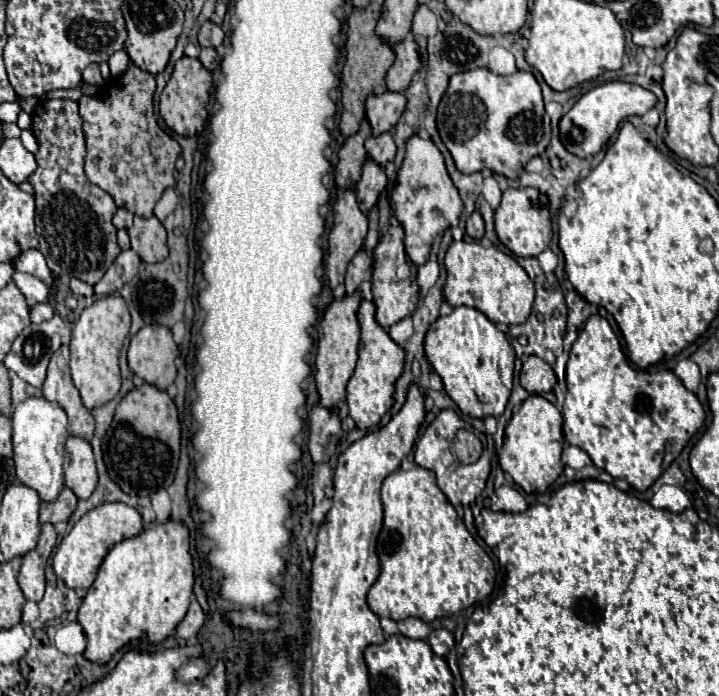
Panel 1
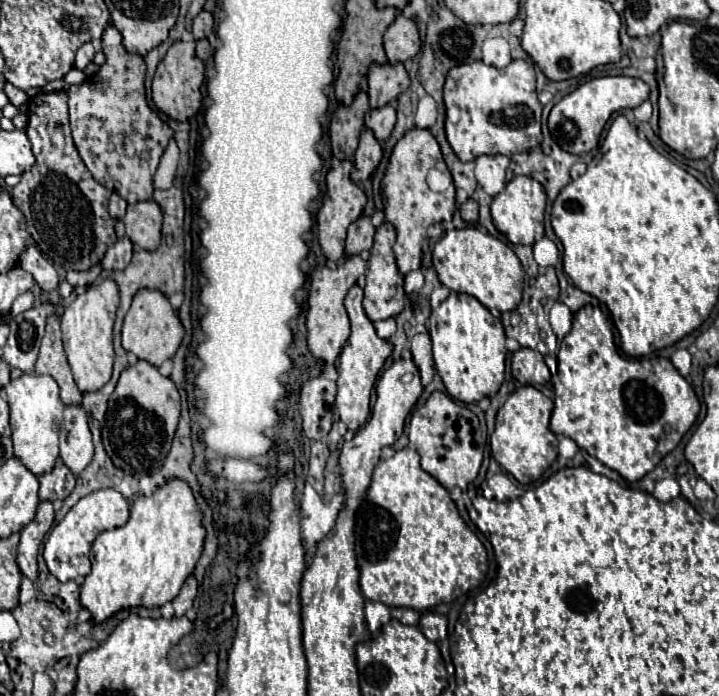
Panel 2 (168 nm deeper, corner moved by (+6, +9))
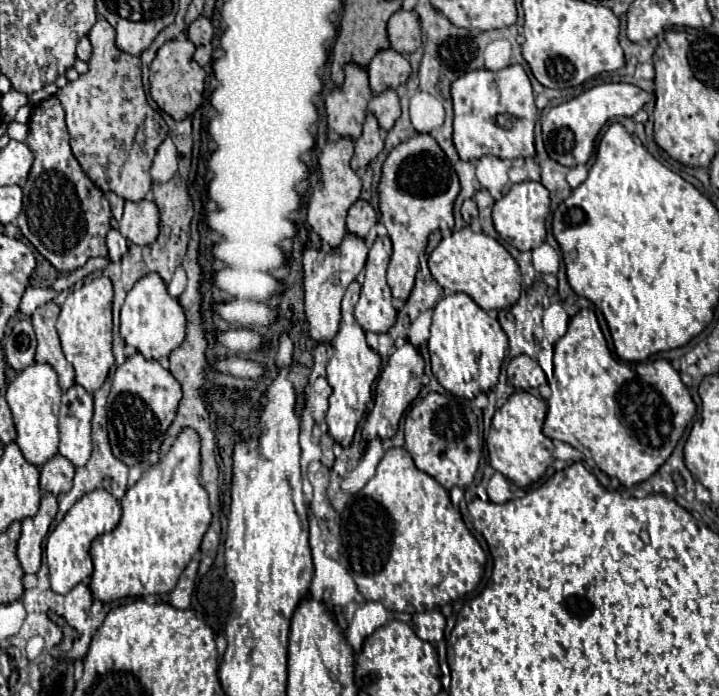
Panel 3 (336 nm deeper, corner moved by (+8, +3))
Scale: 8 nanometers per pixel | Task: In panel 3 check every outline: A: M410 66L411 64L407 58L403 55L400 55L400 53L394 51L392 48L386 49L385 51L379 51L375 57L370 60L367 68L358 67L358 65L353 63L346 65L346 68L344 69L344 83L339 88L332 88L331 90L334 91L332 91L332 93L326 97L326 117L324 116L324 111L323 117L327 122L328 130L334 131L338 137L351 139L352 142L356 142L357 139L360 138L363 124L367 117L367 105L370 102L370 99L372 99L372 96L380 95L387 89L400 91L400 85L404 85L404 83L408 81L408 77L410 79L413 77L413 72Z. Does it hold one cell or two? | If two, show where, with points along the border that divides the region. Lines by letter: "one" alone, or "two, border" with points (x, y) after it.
A: two, border (367, 68), (368, 86), (373, 95)

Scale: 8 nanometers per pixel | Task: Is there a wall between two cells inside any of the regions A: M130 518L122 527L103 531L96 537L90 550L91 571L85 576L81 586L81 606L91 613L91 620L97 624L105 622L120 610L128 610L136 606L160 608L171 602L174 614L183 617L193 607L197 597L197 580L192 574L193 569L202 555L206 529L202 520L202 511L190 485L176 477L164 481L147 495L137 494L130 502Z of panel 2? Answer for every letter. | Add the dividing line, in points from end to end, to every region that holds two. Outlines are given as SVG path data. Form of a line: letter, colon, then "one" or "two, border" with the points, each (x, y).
A: two, border (191, 574), (183, 581), (179, 591), (171, 601)

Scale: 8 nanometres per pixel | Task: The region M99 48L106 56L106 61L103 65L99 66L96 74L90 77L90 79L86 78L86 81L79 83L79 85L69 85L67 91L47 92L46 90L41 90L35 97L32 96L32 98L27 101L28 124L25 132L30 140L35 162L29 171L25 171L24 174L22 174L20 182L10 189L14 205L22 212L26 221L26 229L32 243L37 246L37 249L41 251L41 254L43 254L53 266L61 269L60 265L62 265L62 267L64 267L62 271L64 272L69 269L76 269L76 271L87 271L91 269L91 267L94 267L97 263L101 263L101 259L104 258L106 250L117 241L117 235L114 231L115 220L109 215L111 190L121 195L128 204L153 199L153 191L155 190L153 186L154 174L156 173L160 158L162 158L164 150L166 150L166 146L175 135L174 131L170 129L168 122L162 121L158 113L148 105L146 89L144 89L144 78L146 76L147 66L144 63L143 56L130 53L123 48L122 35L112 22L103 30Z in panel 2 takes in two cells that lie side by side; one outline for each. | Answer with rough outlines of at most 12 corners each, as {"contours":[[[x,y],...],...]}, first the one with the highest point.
{"contours":[[[112,22],[96,74],[67,89],[97,183],[153,199],[175,133],[148,105],[143,56]],[[67,91],[27,104],[35,162],[10,189],[53,266],[117,241],[111,190],[76,150]]]}

